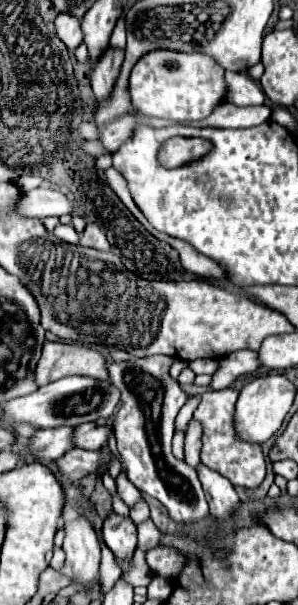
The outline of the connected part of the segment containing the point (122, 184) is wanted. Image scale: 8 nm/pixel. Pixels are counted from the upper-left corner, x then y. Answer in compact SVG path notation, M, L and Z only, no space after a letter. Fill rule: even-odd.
M106 169L104 171L104 175L106 175L106 183L110 183L110 189L118 195L118 199L128 207L128 211L138 219L138 221L142 221L146 227L148 227L148 221L146 221L146 217L140 213L140 209L136 207L136 203L132 201L132 197L130 197L130 193L128 193L128 187L126 187L126 181L124 181L124 177L122 175L118 175L118 171L116 169Z

